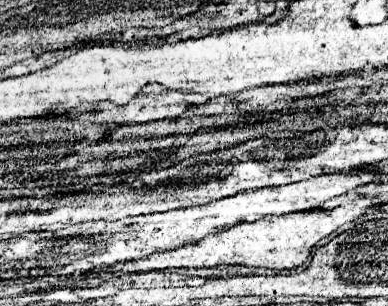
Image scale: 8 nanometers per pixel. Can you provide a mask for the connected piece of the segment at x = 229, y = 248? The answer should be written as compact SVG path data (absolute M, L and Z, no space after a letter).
M357 204L339 206L327 212L297 212L285 216L265 216L253 224L239 224L229 230L219 232L217 236L203 238L195 246L187 246L183 250L165 252L155 258L157 270L167 268L207 268L219 264L243 264L243 266L265 266L265 268L295 268L303 264L313 246L335 232L341 224L357 218Z

